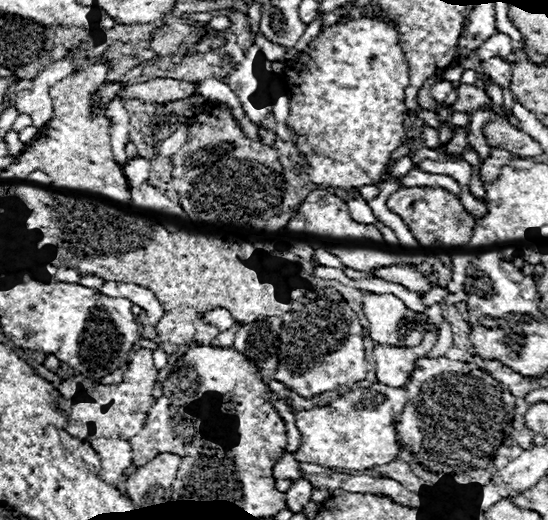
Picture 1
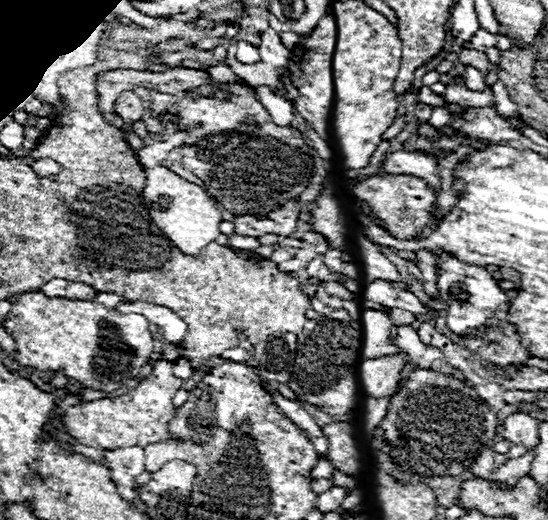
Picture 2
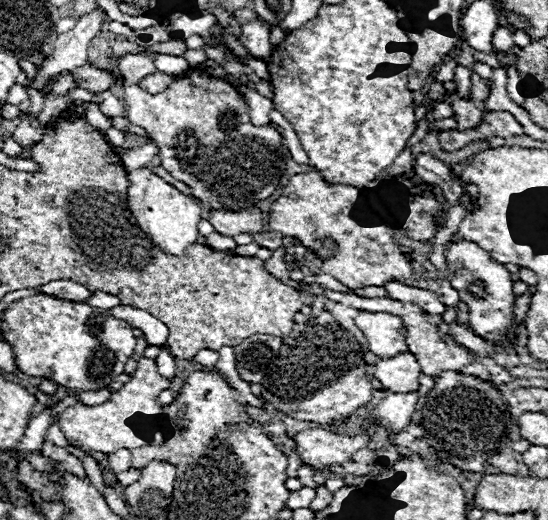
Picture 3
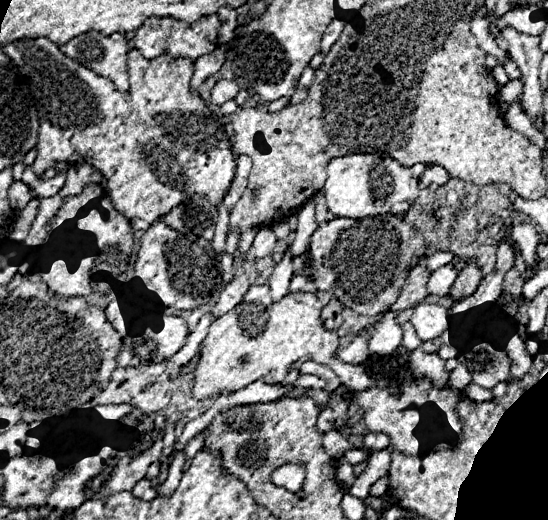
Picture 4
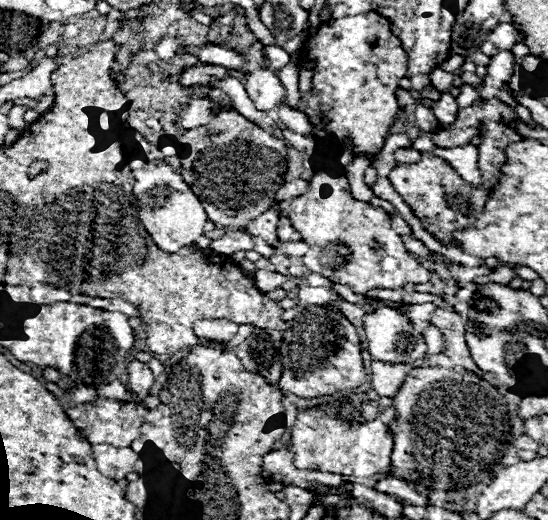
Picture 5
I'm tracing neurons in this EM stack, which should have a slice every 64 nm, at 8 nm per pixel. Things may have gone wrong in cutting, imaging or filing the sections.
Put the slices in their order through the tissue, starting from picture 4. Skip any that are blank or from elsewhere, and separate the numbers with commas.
4, 5, 1, 2, 3

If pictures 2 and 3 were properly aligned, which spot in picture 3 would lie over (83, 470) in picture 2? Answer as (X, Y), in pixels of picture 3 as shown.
(71, 471)

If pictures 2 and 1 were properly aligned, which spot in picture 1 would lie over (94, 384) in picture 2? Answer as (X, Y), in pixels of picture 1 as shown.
(83, 372)

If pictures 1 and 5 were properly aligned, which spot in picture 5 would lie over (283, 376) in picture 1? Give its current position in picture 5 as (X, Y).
(282, 388)

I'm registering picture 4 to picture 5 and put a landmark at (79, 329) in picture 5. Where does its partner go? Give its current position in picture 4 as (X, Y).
(288, 54)

